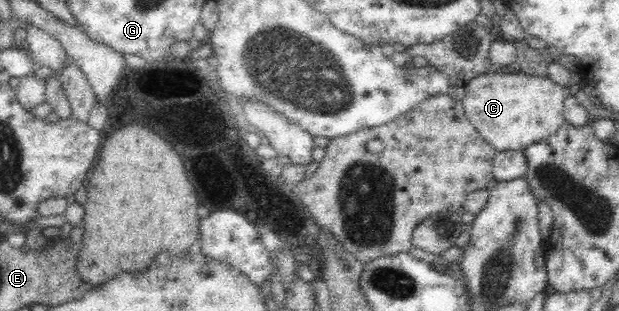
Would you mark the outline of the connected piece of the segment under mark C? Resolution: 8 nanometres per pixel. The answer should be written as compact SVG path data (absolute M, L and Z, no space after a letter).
M501 70L496 73L479 74L471 78L464 87L465 95L461 101L468 121L472 122L480 136L497 151L523 150L554 134L565 122L563 108L568 93L564 87L550 80L549 76L530 76L522 72Z

